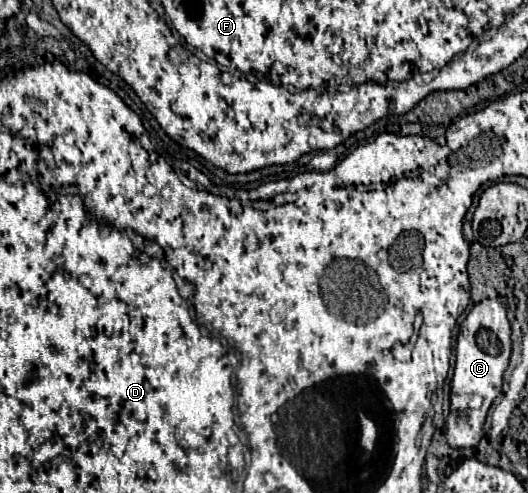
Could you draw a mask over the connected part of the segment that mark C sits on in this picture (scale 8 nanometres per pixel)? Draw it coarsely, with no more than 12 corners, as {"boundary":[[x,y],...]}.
{"boundary":[[498,300],[460,326],[446,438],[476,448],[512,352]]}

